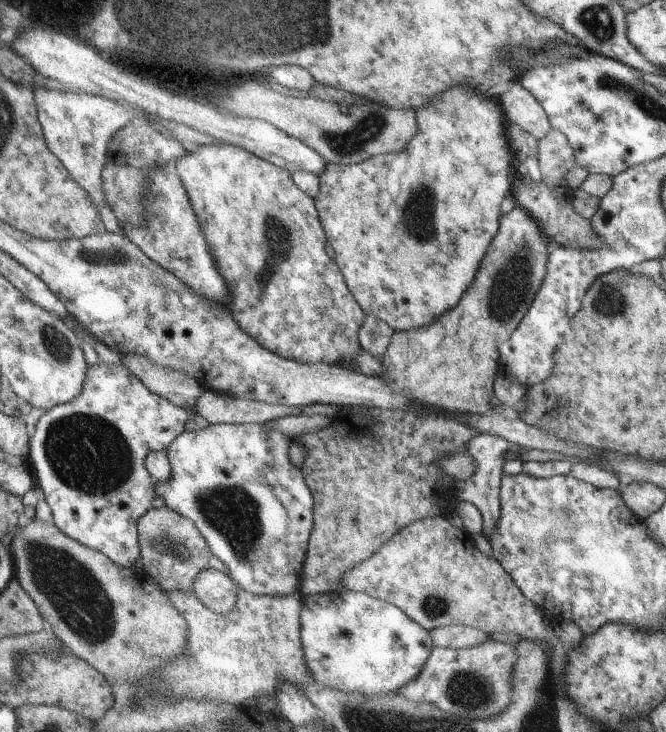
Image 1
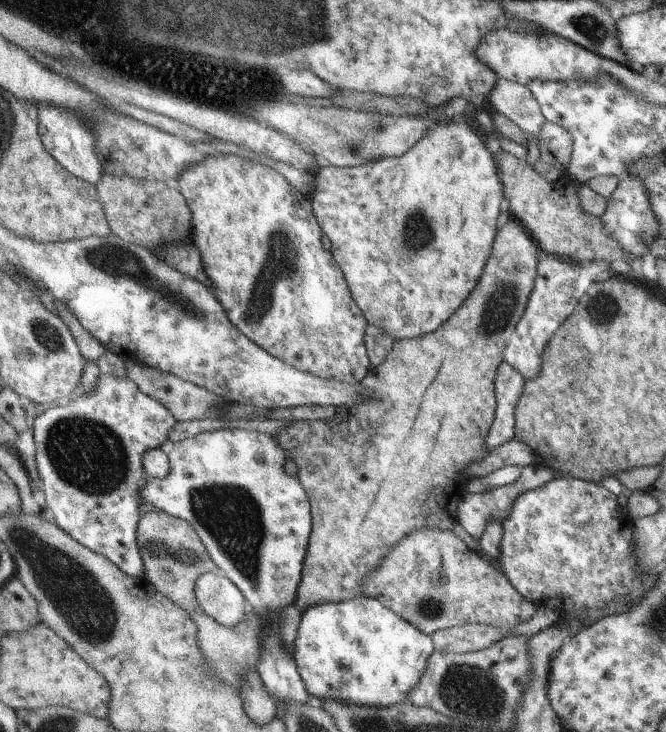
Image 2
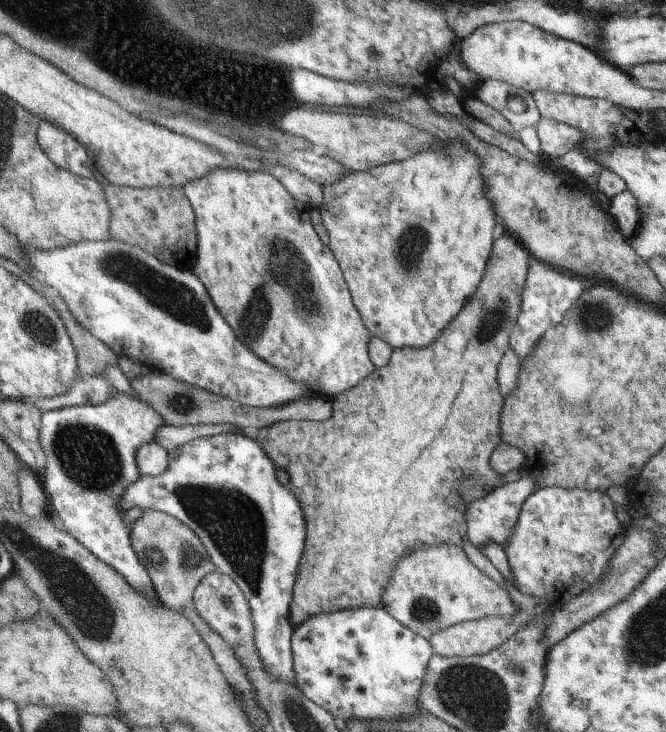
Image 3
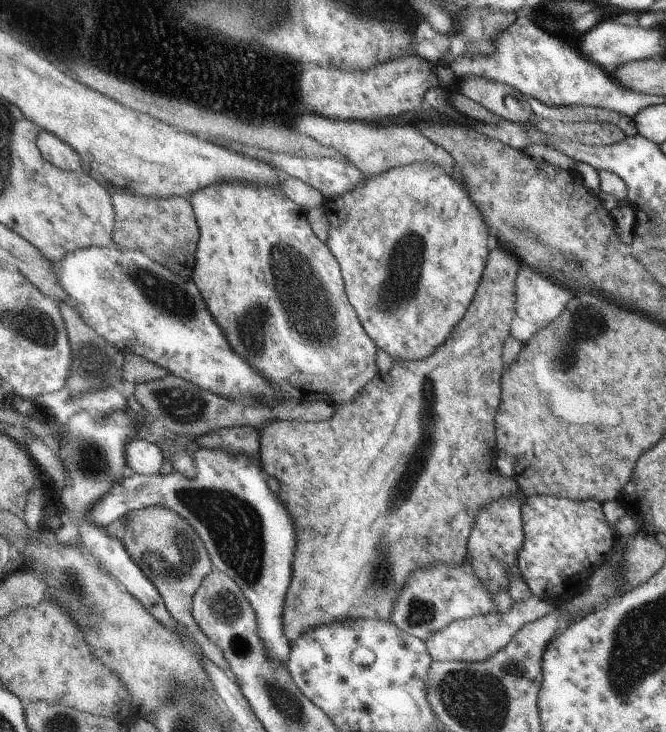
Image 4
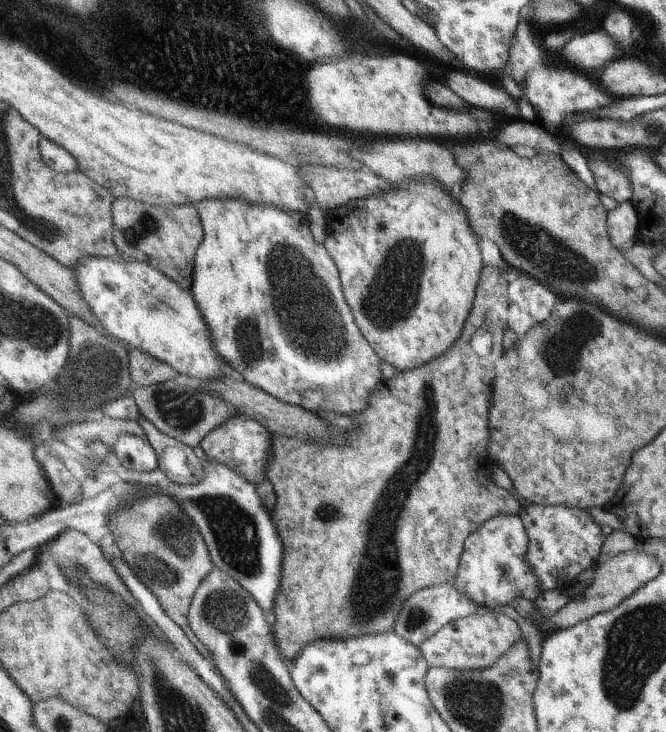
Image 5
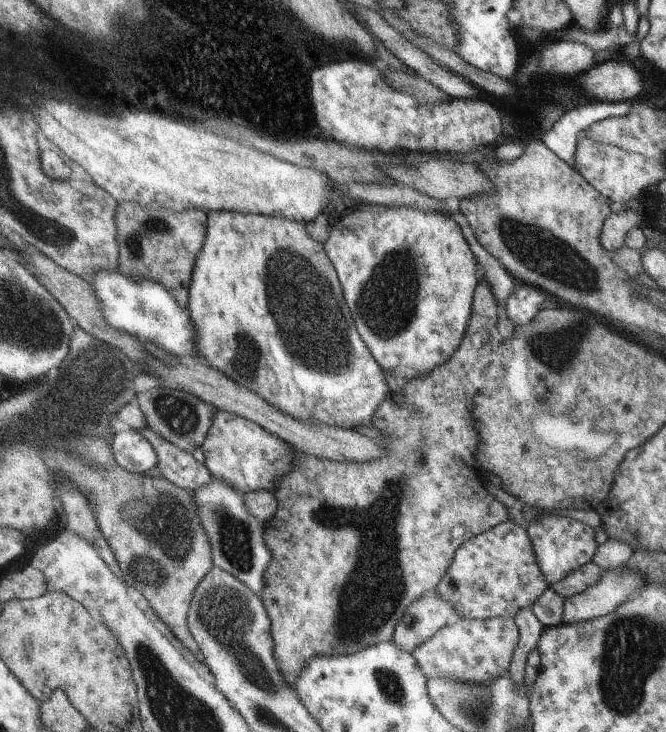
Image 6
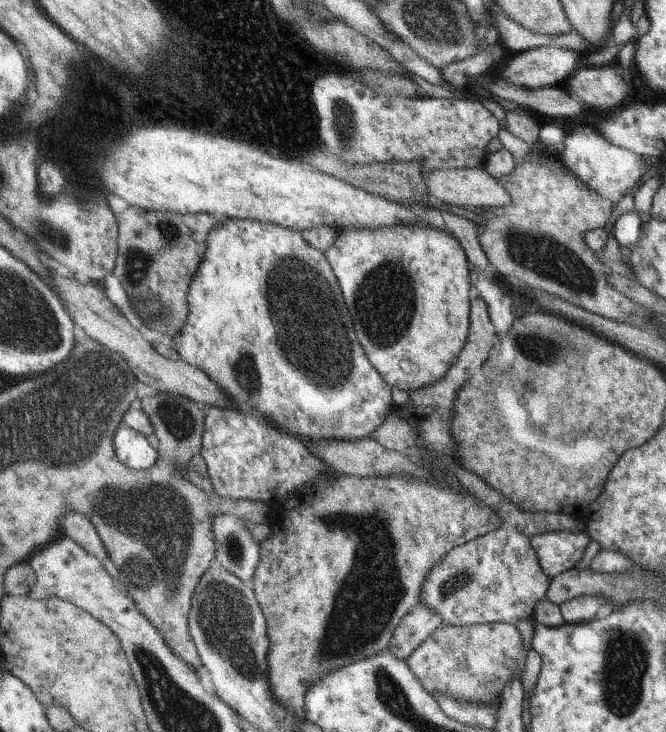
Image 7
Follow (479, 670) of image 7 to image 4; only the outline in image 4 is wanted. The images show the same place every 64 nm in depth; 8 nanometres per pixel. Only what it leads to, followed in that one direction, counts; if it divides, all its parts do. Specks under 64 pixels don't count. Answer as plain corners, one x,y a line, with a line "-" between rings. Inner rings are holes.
532,594
526,600
517,602
505,614
489,612
487,614
473,616
450,623
441,631
435,632
425,641
429,647
431,661
433,662
483,662
497,655
506,647
506,644
514,638
522,626
528,622
535,622
539,618
549,614
555,608
555,603
546,598
540,598

